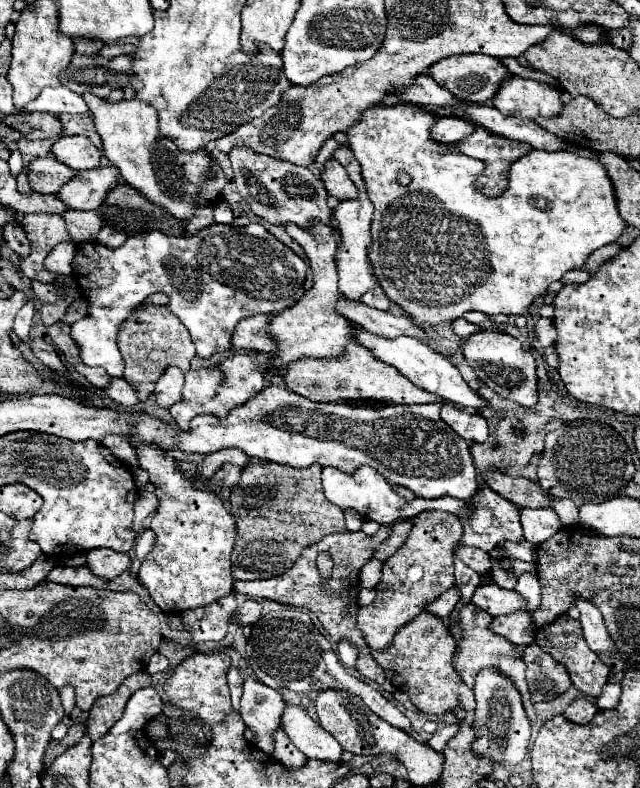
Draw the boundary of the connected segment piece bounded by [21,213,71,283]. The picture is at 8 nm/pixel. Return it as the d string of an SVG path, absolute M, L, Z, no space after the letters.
M47 213L25 215L23 229L31 241L31 257L21 259L21 271L29 279L37 279L43 283L53 281L57 275L47 273L47 269L43 267L43 259L57 243L71 241L65 229L65 221L59 215L47 215Z

